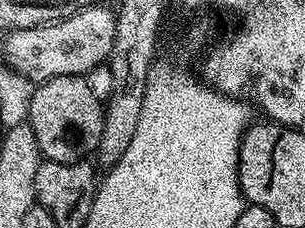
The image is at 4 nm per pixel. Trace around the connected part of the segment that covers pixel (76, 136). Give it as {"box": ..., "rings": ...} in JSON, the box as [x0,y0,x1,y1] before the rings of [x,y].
{"box":[28,75,105,165],"rings":[[[61,75],[42,82],[36,89],[39,90],[29,97],[28,118],[40,154],[62,165],[74,165],[82,162],[86,153],[94,154],[99,147],[105,105],[94,97],[86,76]]]}

